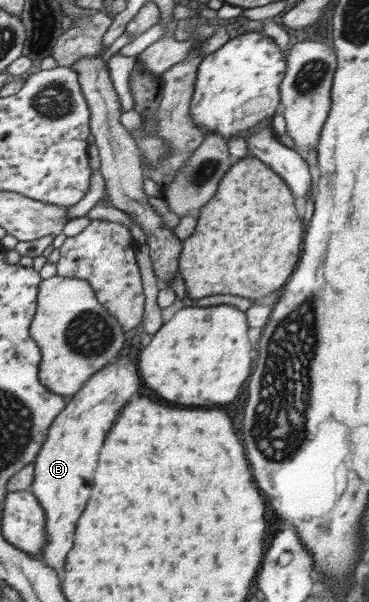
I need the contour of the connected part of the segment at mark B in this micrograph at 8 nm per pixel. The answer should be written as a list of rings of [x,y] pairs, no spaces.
[[[118,357],[114,363],[100,369],[84,382],[78,393],[62,408],[47,429],[33,465],[33,478],[29,491],[37,499],[45,519],[45,546],[41,547],[40,560],[58,571],[64,567],[64,557],[72,547],[72,533],[78,515],[82,513],[90,479],[96,467],[96,455],[102,439],[110,429],[118,409],[138,391],[136,365],[128,357]]]

